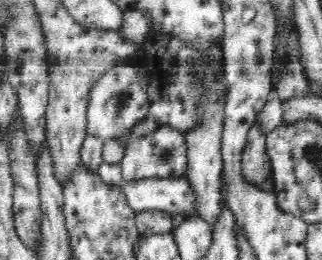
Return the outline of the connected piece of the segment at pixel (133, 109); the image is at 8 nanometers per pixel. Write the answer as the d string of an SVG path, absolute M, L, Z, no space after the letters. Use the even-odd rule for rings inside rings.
M117 65L106 70L90 91L87 134L104 141L124 138L126 132L130 132L142 120L152 118L149 110L151 101L146 92L149 78L146 78L145 73L146 69L140 65Z

